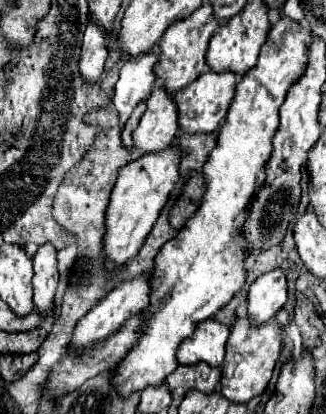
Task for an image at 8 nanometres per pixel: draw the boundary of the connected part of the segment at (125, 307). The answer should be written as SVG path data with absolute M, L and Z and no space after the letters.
M282 18L270 28L256 66L246 72L236 86L228 116L220 126L218 144L202 168L206 180L202 206L156 254L150 286L148 274L124 282L78 320L68 344L70 354L78 354L80 348L96 348L138 312L146 320L138 344L134 344L112 370L114 388L122 398L142 392L148 386L162 386L166 376L180 364L176 358L178 346L194 334L202 320L214 318L246 284L246 260L250 254L246 254L248 242L242 228L248 220L254 196L266 184L266 164L274 148L272 138L278 130L278 110L286 98L286 90L298 80L298 74L302 74L306 46L310 46L310 42L310 30L290 18Z

